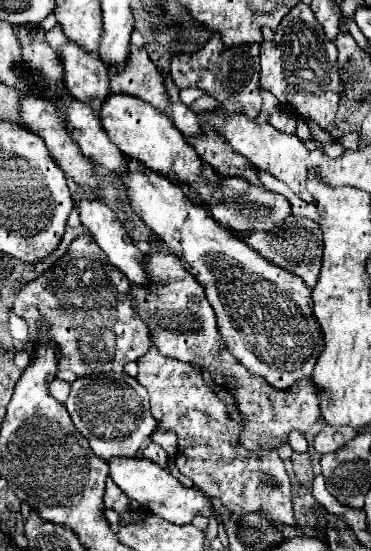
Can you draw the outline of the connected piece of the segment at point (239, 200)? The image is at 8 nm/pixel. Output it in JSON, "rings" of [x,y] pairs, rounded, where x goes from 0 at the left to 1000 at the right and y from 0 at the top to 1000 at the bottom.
{"rings":[[[296,169],[270,201],[270,223],[296,256],[345,285],[388,296],[410,310],[431,310],[431,318],[447,318],[458,328],[480,332],[518,332],[561,368],[571,368],[571,394],[604,412],[636,412],[652,419],[679,419],[690,412],[722,412],[739,401],[760,401],[787,387],[782,368],[722,343],[701,339],[668,339],[652,325],[593,325],[593,318],[571,318],[566,303],[550,303],[539,289],[528,289],[528,274],[496,260],[491,241],[474,234],[464,216],[453,216],[442,205],[415,198],[410,191],[388,187],[383,180],[367,180],[340,169]]]}

